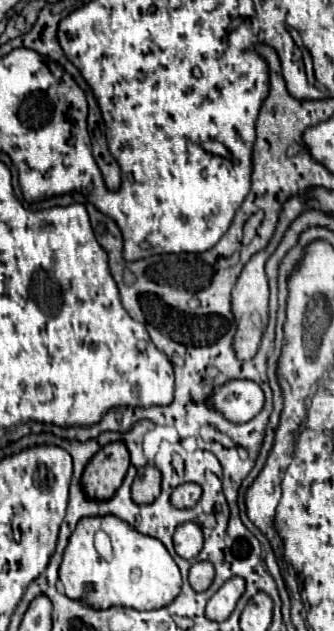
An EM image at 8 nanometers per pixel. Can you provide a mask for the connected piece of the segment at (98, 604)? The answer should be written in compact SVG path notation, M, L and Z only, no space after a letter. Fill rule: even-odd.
M95 516L79 520L63 552L59 580L71 600L79 600L95 610L105 610L111 606L155 610L171 604L181 592L179 568L173 562L171 554L165 550L165 546L151 536L135 532L135 528L131 528L117 516ZM97 530L105 530L111 538L113 556L109 562L103 560L93 546L93 534Z

